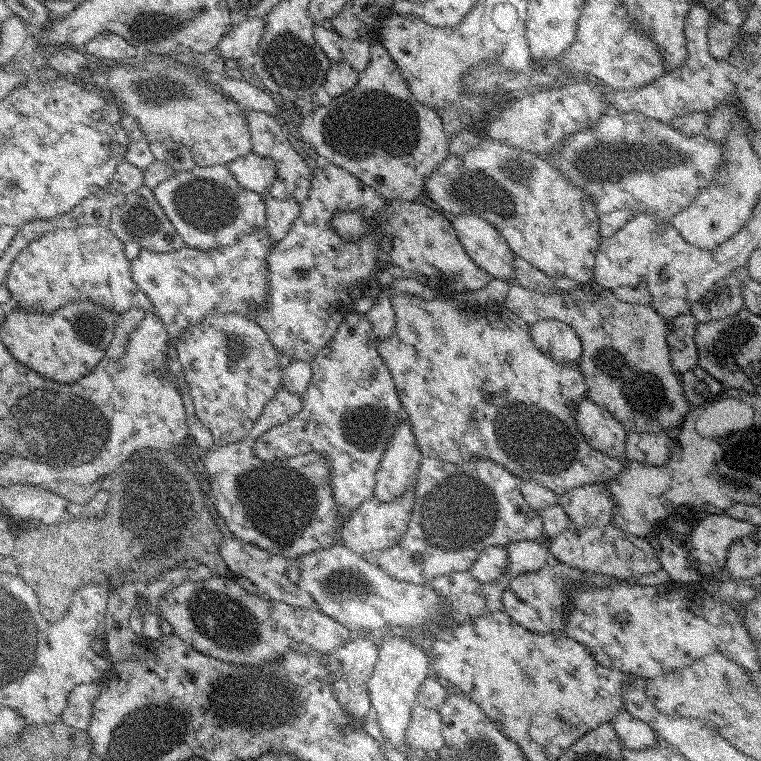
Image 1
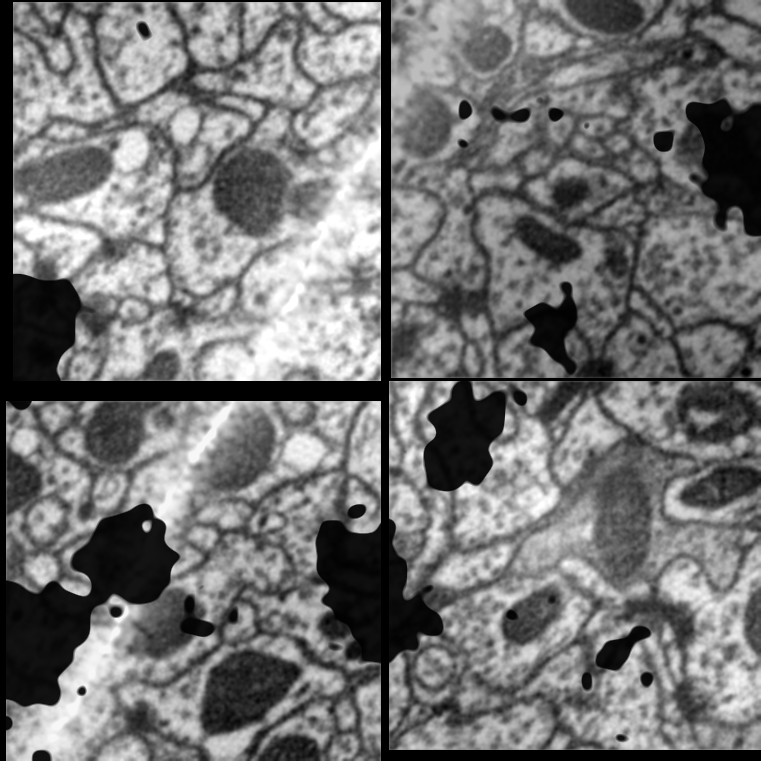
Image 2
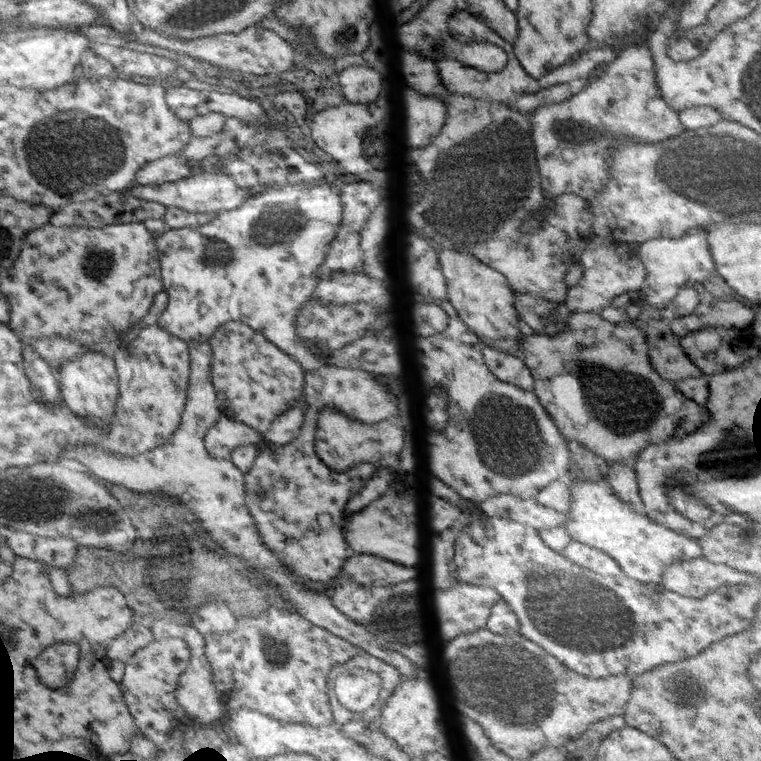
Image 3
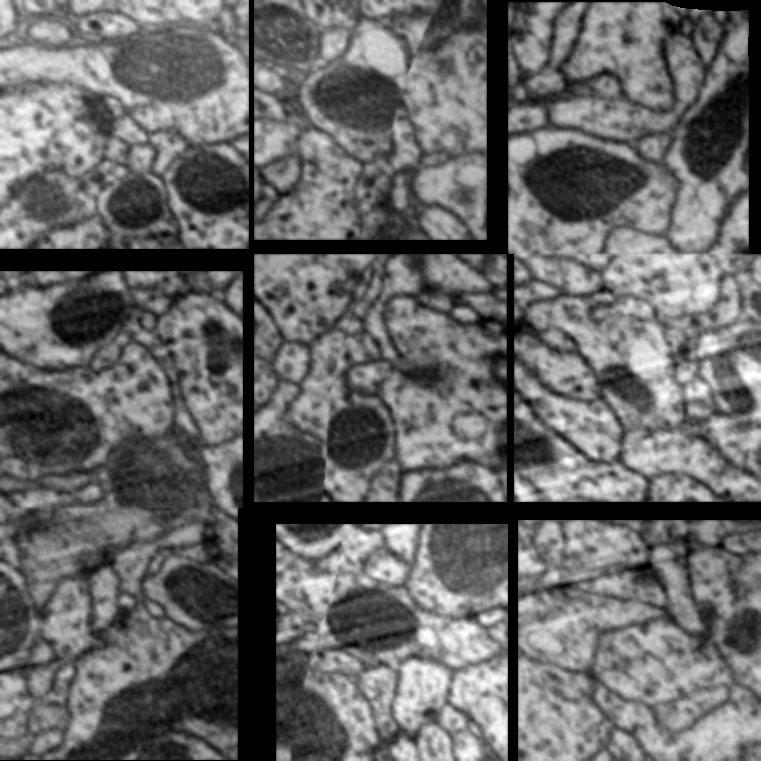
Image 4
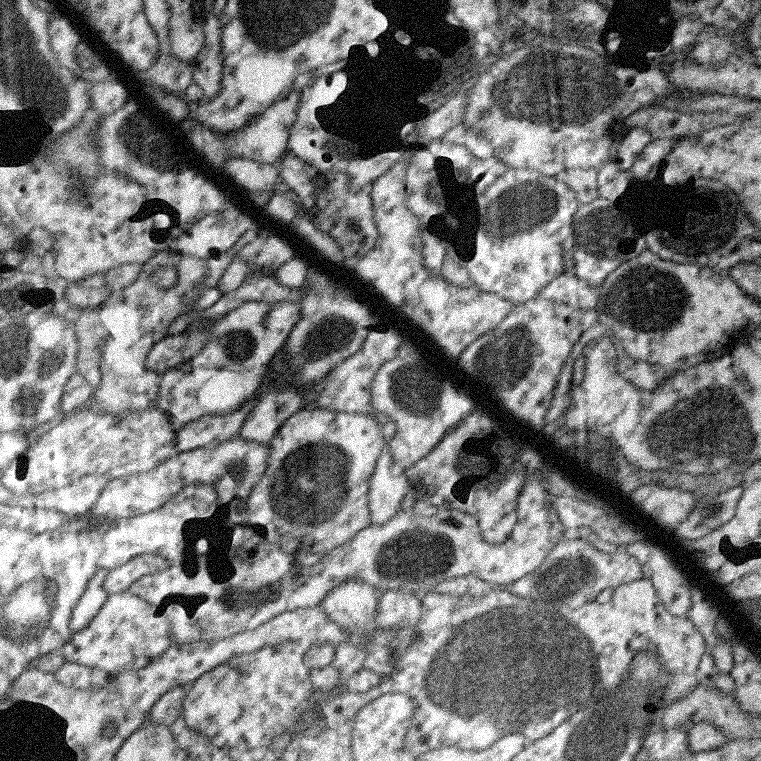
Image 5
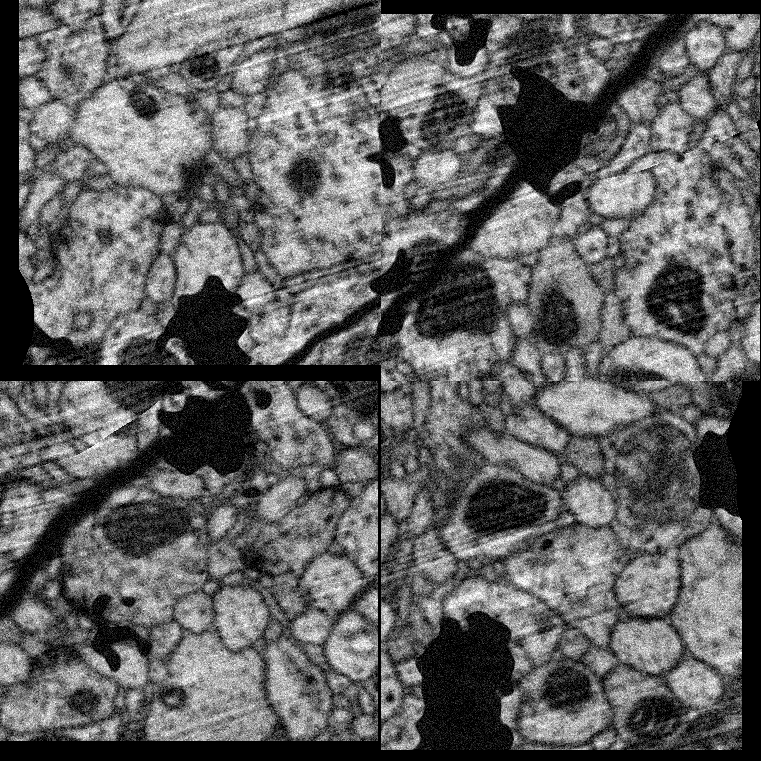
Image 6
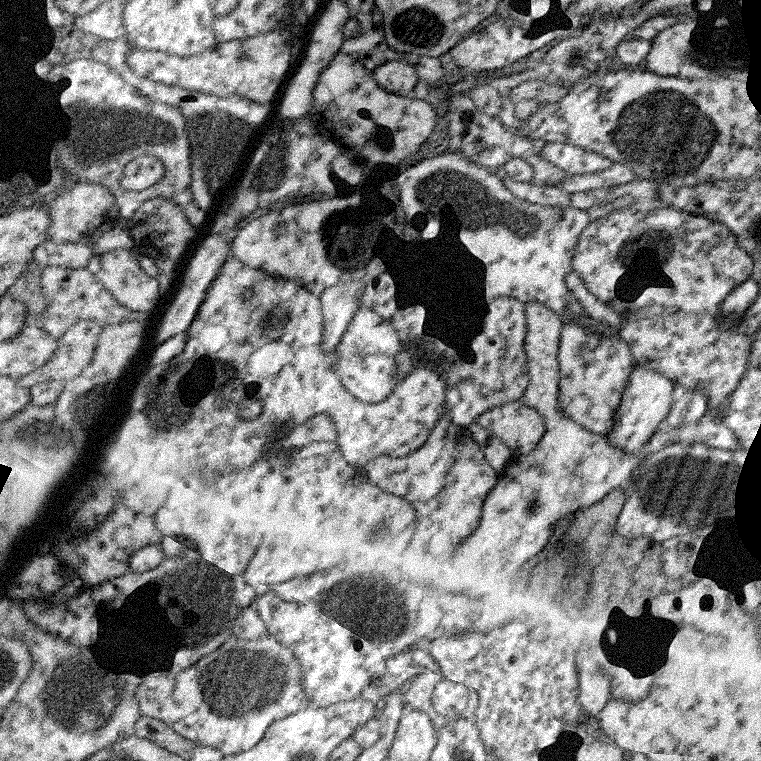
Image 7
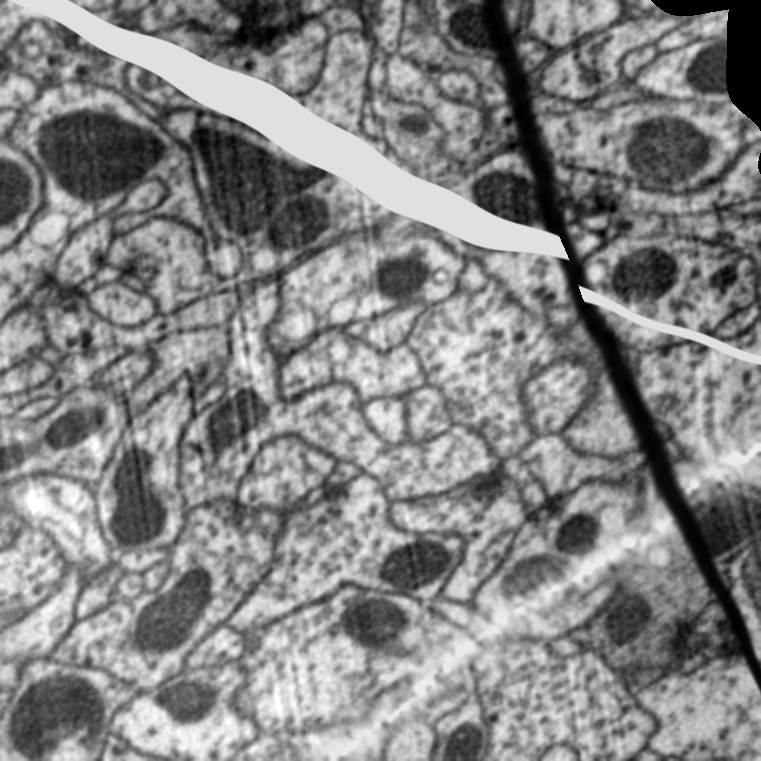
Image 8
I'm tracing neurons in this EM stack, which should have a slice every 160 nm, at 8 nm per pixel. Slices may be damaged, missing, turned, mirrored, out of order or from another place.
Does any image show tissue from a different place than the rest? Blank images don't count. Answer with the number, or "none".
6

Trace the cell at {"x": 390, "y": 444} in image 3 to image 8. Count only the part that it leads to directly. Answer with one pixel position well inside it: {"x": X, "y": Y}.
{"x": 218, "y": 448}

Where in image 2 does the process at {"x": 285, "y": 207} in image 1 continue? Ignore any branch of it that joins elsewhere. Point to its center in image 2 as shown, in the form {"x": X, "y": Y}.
{"x": 509, "y": 179}

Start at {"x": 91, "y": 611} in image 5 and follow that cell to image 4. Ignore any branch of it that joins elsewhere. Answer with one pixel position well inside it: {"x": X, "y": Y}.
{"x": 668, "y": 563}

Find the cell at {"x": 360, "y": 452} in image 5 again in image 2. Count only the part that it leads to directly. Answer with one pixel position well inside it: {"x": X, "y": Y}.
{"x": 312, "y": 524}

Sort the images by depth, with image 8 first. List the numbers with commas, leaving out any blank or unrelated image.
8, 7, 3, 2, 1, 4, 5

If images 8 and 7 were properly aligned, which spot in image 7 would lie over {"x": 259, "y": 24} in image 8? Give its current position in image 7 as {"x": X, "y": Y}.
{"x": 228, "y": 42}

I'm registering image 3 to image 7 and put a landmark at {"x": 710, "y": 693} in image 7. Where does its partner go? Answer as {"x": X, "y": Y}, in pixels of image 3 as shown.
{"x": 59, "y": 698}

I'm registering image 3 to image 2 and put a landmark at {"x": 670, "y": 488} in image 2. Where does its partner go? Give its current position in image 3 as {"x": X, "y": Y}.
{"x": 119, "y": 506}

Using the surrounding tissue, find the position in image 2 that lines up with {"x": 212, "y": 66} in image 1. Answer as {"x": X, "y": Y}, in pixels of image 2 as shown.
{"x": 562, "y": 55}

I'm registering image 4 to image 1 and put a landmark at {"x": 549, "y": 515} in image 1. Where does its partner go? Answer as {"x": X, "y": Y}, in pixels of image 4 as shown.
{"x": 554, "y": 545}

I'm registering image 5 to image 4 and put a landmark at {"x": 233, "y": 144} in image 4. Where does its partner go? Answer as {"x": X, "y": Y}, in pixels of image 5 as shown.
{"x": 507, "y": 168}

